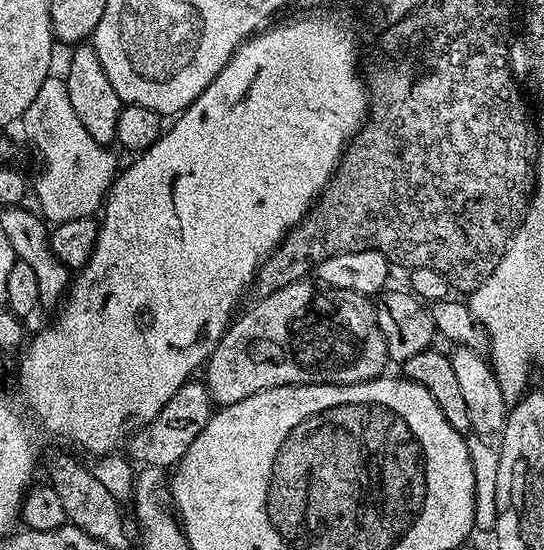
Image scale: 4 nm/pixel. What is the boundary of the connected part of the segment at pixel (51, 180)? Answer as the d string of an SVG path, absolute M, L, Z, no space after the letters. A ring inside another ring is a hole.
M50 76L42 88L38 88L38 96L34 96L30 108L26 108L22 126L36 130L36 150L44 157L44 171L34 182L34 194L40 197L39 213L52 224L95 215L112 189L118 165L111 154L113 151L100 146L98 140L82 128L82 120L78 120L70 105L70 92L66 92L63 77Z

